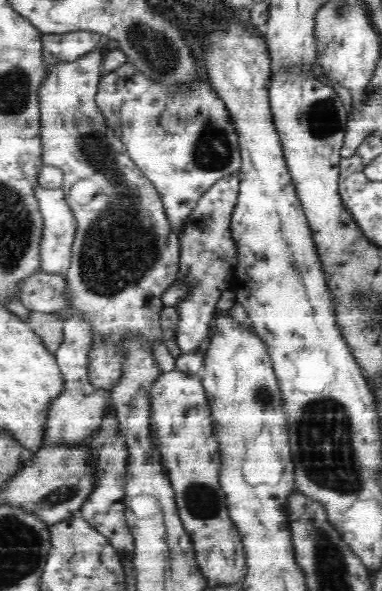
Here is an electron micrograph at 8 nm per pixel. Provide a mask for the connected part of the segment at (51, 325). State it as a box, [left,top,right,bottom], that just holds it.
[26,310,64,354]

